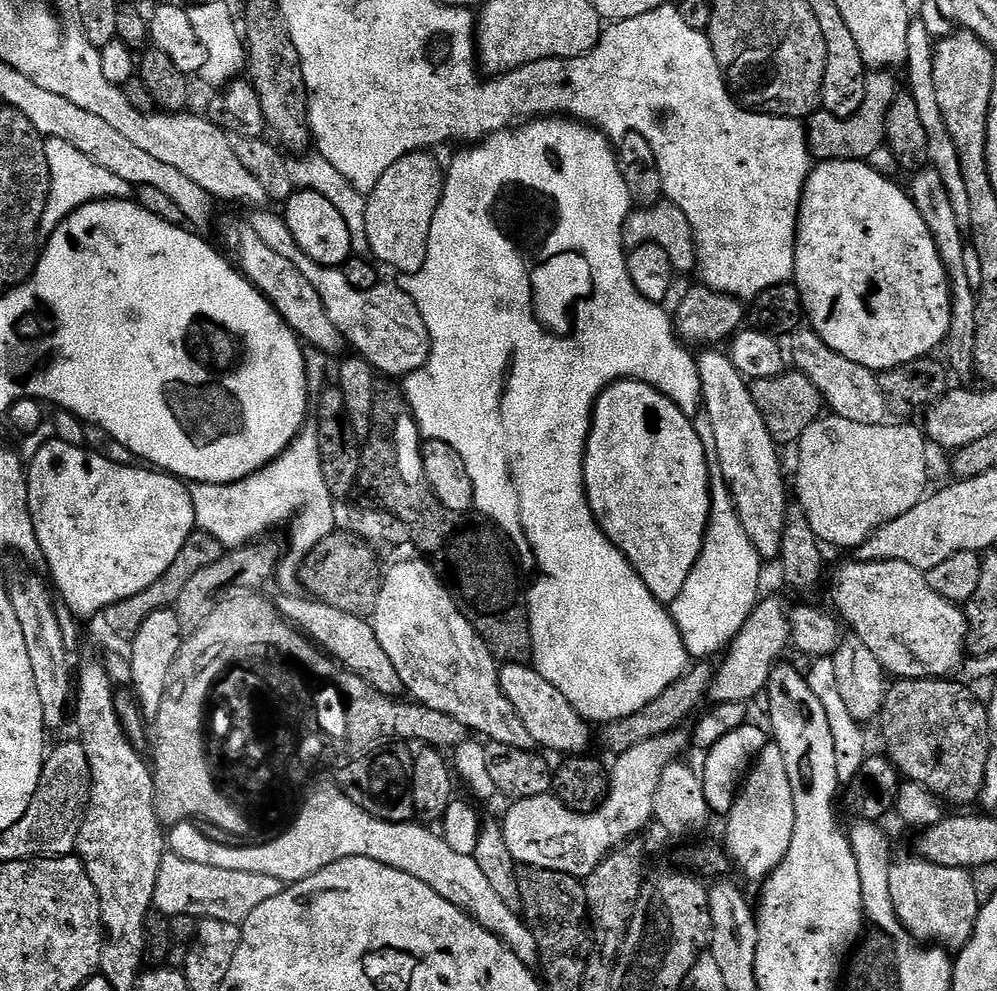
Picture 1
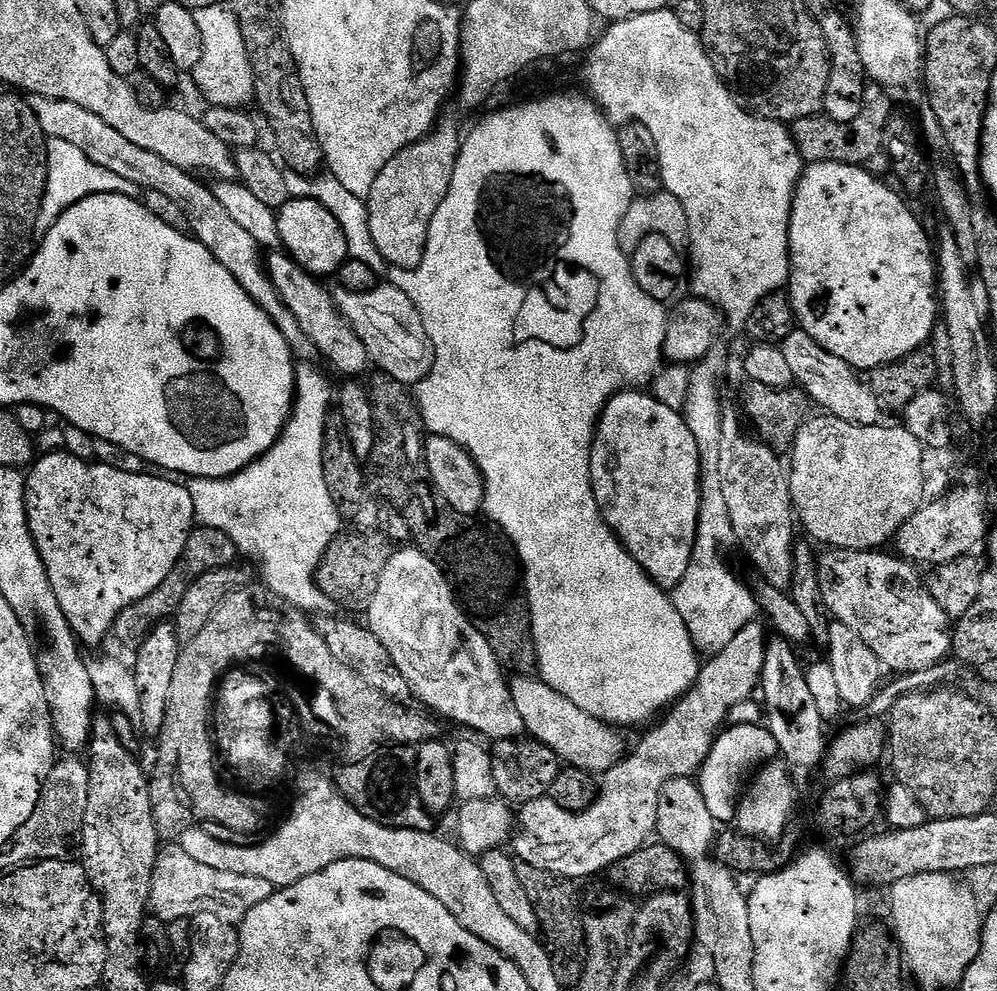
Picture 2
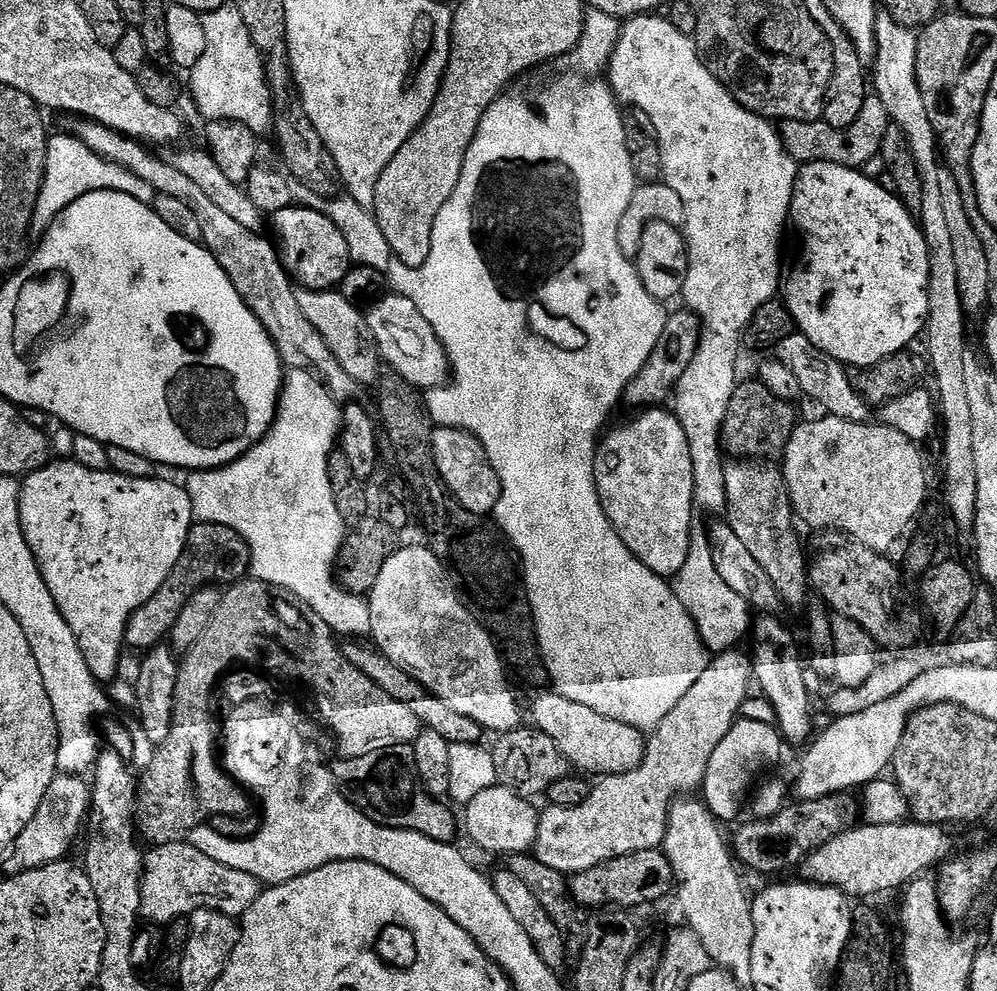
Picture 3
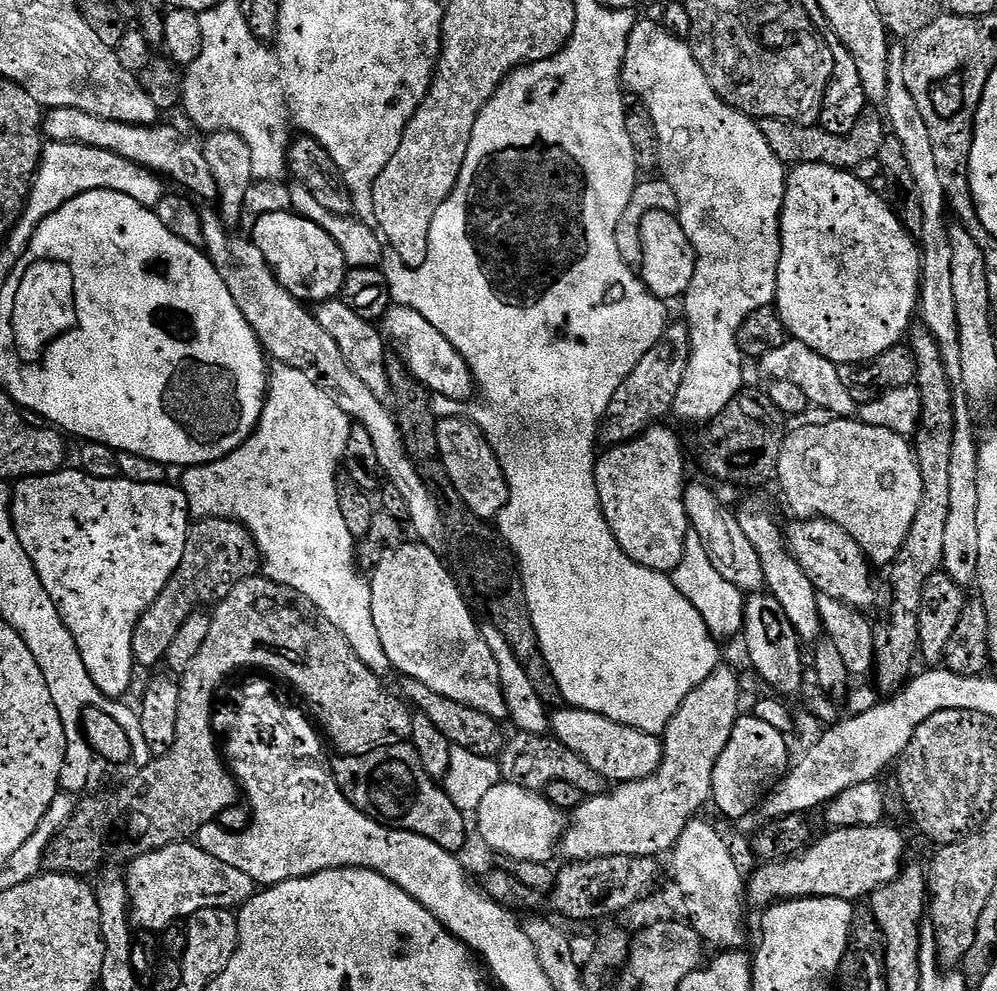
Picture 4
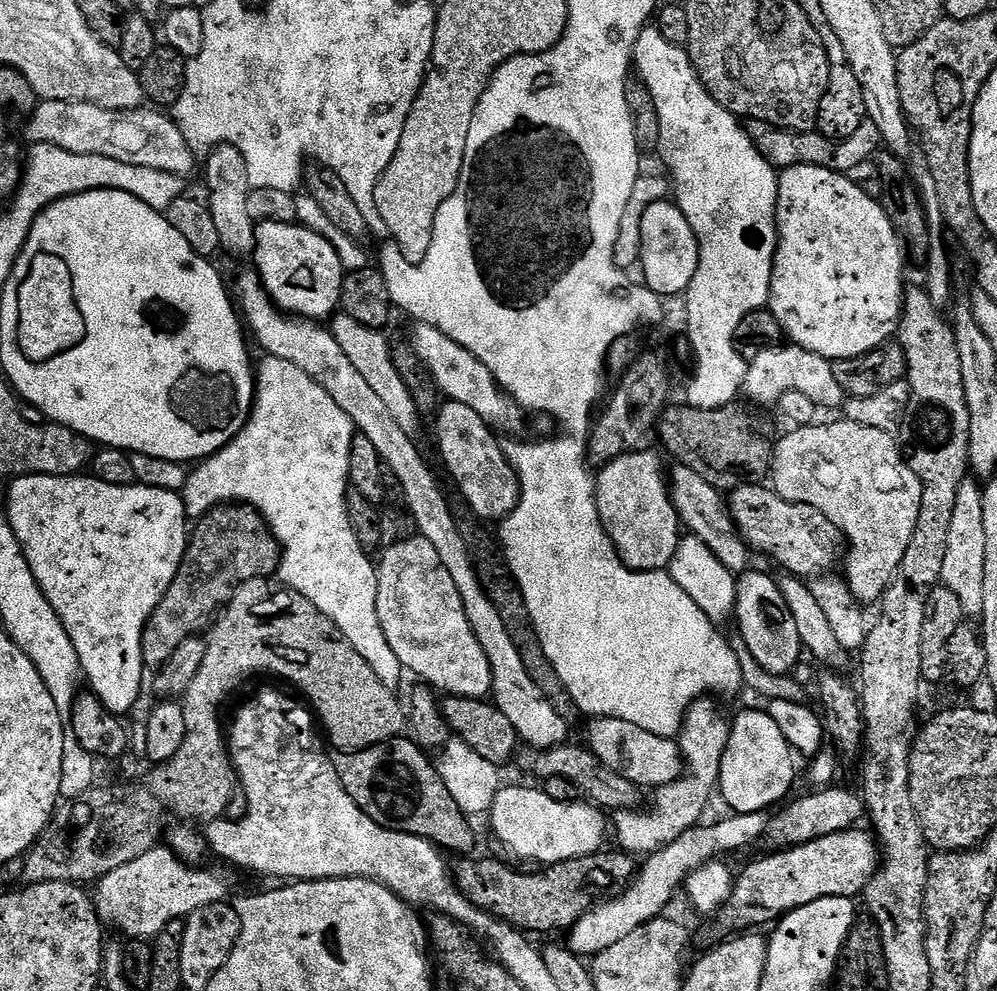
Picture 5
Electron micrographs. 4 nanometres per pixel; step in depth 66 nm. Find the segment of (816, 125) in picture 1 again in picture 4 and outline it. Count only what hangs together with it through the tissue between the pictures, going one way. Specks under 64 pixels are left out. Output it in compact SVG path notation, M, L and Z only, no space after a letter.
M876 110L865 111L854 130L850 134L830 134L826 129L810 124L795 124L778 118L766 118L759 121L762 135L770 142L770 150L778 154L780 161L786 166L798 164L821 164L845 170L855 170L862 162L876 159L886 135L886 120Z

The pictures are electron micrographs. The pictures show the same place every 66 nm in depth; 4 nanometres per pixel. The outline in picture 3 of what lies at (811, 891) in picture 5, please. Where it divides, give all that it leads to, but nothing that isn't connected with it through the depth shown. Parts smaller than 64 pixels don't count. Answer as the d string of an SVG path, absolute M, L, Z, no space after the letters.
M905 822L878 826L861 823L855 828L846 830L826 846L811 852L804 857L802 865L803 879L808 882L823 882L835 886L849 898L872 898L883 892L903 889L914 880L944 863L953 855L952 836L947 827L939 824L922 824Z

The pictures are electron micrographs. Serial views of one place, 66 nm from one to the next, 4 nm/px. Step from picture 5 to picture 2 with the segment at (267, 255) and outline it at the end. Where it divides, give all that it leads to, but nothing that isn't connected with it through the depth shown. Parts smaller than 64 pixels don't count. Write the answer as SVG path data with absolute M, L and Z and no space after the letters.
M290 198L276 212L276 221L278 234L282 234L283 251L312 277L335 277L342 265L349 260L346 234L342 234L338 218L334 218L334 214L330 214L330 210L322 206L322 202Z

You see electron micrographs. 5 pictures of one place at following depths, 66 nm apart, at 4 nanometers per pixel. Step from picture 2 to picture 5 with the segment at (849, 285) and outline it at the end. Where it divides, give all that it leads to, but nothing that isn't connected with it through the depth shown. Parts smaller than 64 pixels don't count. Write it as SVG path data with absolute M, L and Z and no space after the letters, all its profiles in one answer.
M790 166L783 169L778 176L778 194L776 195L776 261L772 267L772 293L768 296L767 307L778 318L785 337L795 347L804 348L807 352L818 354L833 362L846 358L858 358L875 348L881 348L897 335L900 327L900 316L904 313L904 260L906 249L900 236L894 230L884 207L875 195L856 184L842 172L826 170L818 166Z

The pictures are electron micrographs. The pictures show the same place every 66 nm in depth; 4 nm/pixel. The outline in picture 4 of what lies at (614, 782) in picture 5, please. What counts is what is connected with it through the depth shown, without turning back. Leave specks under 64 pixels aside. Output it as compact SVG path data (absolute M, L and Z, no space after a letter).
M517 731L515 735L507 737L504 750L498 757L501 777L507 783L539 793L550 786L550 782L570 782L573 786L578 786L578 790L582 790L586 798L600 796L606 790L604 776L598 774L598 770L594 770L590 762L574 754L574 750L570 750L551 735L539 736L522 731Z

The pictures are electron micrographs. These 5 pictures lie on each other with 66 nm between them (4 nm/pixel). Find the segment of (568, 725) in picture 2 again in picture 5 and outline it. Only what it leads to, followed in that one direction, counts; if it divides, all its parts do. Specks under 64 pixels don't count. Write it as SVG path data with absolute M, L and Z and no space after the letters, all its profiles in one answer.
M602 716L589 719L587 723L587 747L607 768L622 774L622 778L634 782L637 788L655 790L685 775L684 756L675 739L650 734L650 730L642 730L642 726L634 726L634 722L622 722L622 718Z

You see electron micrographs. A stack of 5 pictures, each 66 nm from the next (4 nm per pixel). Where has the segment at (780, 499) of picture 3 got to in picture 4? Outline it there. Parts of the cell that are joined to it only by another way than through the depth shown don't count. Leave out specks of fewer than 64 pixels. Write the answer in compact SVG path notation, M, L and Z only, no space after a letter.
M758 494L749 495L752 496L749 500L741 502L736 517L743 532L746 533L746 538L750 538L754 550L758 550L758 559L762 561L764 588L771 592L774 598L778 598L778 602L782 602L782 610L786 610L786 618L790 618L790 626L794 626L801 641L819 641L824 636L822 614L818 614L820 593L816 591L814 582L806 578L806 570L798 566L794 554L788 548L785 529L782 524L780 528L771 506L762 497L754 495Z

